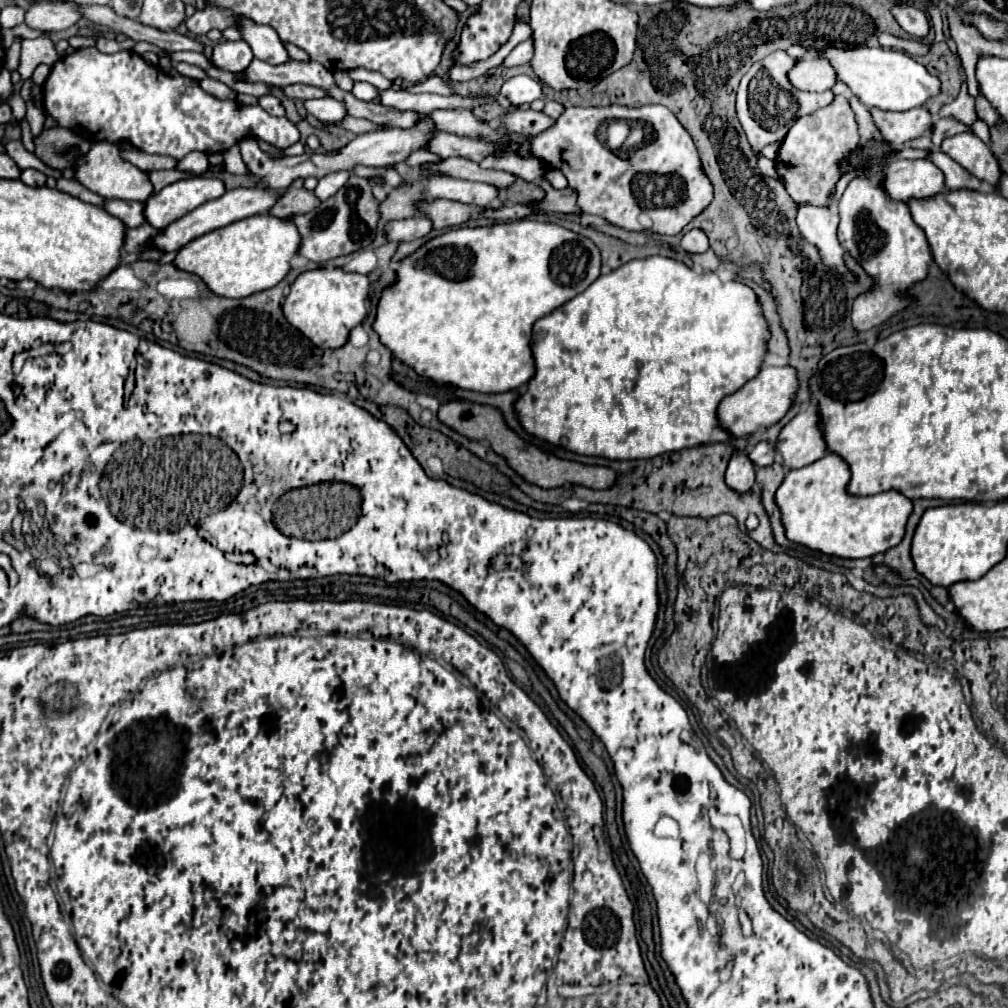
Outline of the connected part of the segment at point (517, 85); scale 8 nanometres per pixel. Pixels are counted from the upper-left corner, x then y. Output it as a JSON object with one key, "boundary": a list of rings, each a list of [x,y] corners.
{"boundary":[[[516,75],[516,77],[508,79],[502,85],[500,95],[506,97],[512,105],[532,103],[534,99],[544,99],[542,97],[542,83],[538,79],[530,79],[528,75]]]}

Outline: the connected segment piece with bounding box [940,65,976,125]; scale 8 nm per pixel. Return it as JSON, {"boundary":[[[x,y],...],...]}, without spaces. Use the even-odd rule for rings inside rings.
{"boundary":[[[960,65],[960,75],[962,75],[962,89],[960,95],[944,105],[940,109],[940,117],[956,117],[956,121],[964,121],[964,125],[972,125],[972,121],[976,121],[976,111],[974,111],[974,97],[968,93],[966,87],[966,73],[964,67]]]}

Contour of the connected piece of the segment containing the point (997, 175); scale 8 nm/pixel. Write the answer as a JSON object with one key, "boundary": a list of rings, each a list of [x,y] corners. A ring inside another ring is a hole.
{"boundary":[[[958,133],[954,137],[944,139],[940,149],[980,181],[986,181],[992,187],[1000,183],[1002,179],[1000,165],[996,165],[996,157],[992,157],[992,151],[988,149],[988,145],[980,141],[976,135]]]}

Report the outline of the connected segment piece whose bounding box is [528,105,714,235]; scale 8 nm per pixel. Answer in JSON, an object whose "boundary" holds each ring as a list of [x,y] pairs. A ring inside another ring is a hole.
{"boundary":[[[608,105],[608,107],[568,107],[564,109],[564,113],[554,121],[552,129],[546,129],[544,133],[532,135],[528,137],[528,153],[534,159],[540,159],[546,167],[550,169],[558,169],[562,171],[562,175],[568,179],[568,187],[572,191],[576,191],[578,201],[576,205],[580,207],[582,213],[586,215],[598,215],[602,219],[606,219],[608,223],[622,227],[626,231],[652,231],[652,233],[660,233],[660,235],[678,235],[696,215],[700,215],[704,209],[708,209],[708,205],[712,203],[712,183],[708,181],[708,175],[702,169],[702,161],[700,155],[694,147],[692,137],[688,135],[688,131],[680,125],[680,121],[676,119],[676,115],[672,111],[668,111],[664,105],[644,105],[644,107],[636,107],[636,109],[628,109],[626,105]],[[604,119],[636,119],[636,121],[644,121],[648,125],[654,127],[654,141],[650,145],[644,145],[642,149],[638,149],[630,159],[620,159],[616,157],[604,143],[600,143],[596,139],[596,129]],[[636,173],[656,173],[656,175],[672,175],[676,173],[678,177],[682,177],[682,193],[674,193],[672,205],[662,205],[662,207],[642,207],[636,203],[632,191],[630,191],[630,181]]]}

